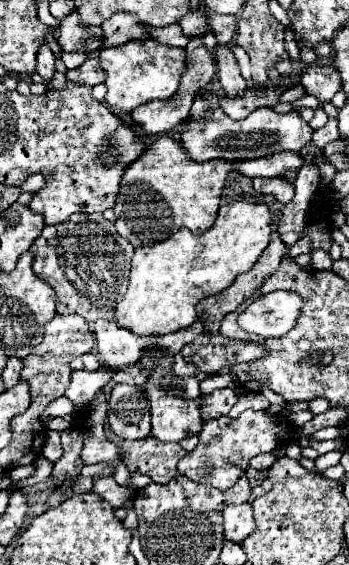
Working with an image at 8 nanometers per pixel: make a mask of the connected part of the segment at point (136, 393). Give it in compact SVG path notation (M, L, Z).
M116 384L108 398L108 424L120 440L150 436L150 408L140 386Z

